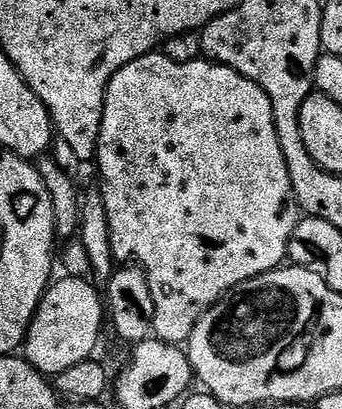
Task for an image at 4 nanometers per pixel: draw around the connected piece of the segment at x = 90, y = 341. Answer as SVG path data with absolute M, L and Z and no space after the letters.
M64 277L45 290L22 346L22 355L36 370L55 377L76 363L89 360L106 323L106 305L89 278Z

